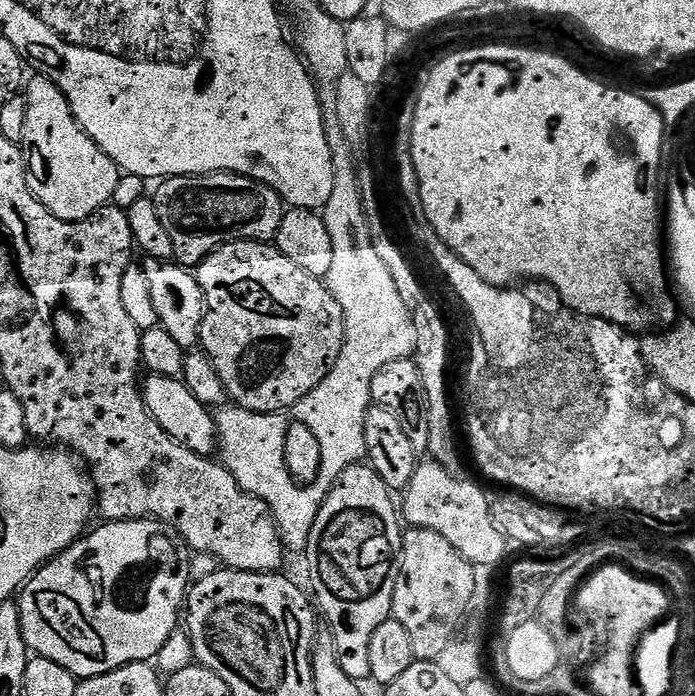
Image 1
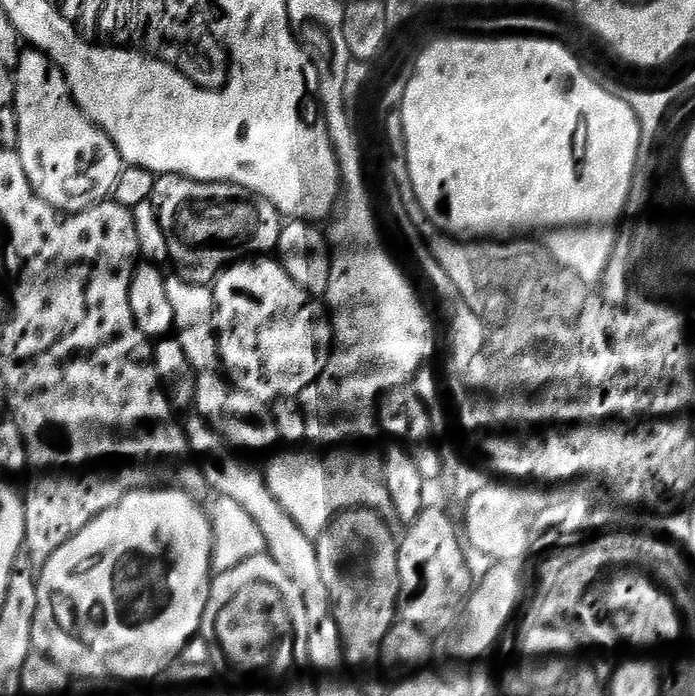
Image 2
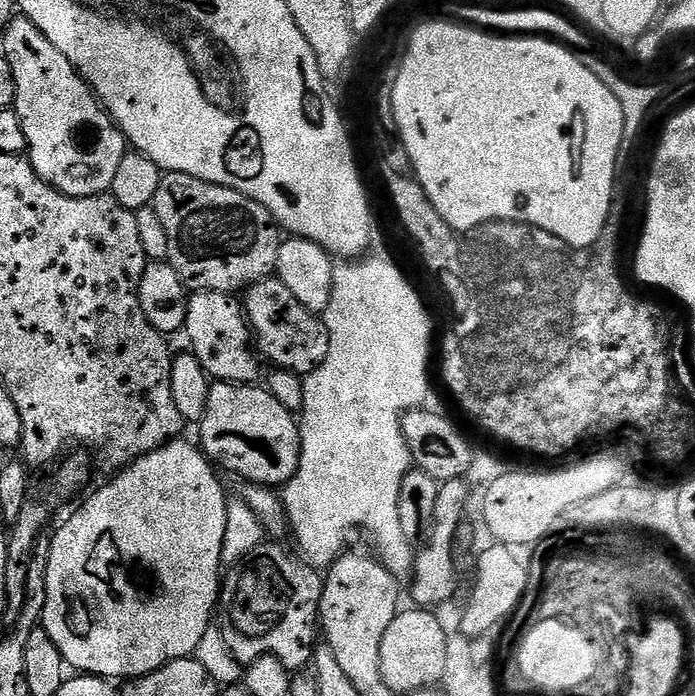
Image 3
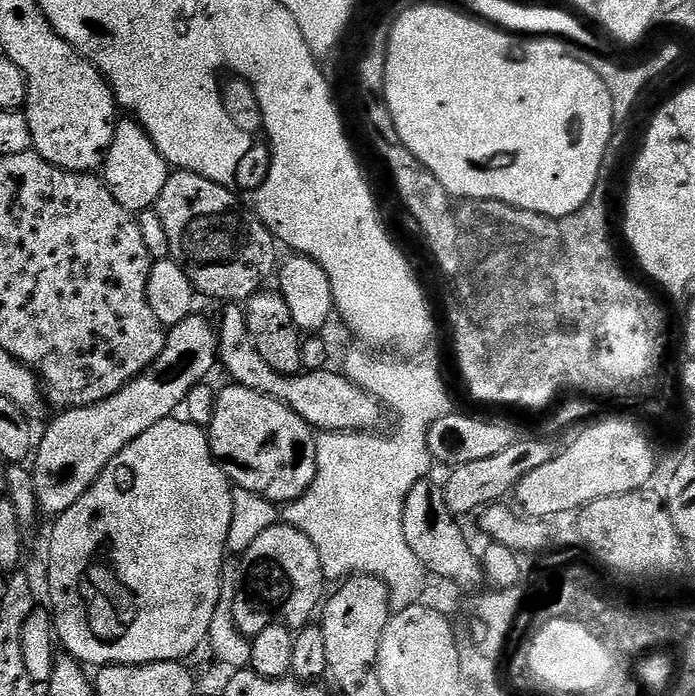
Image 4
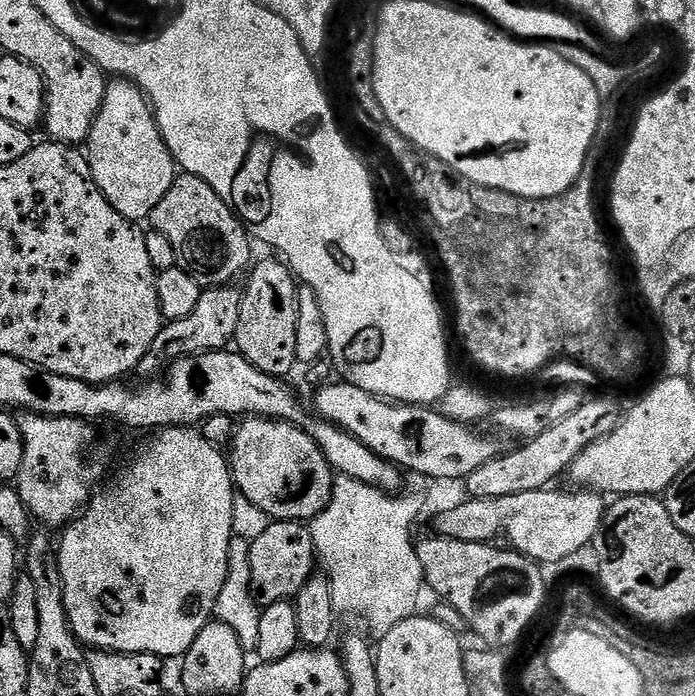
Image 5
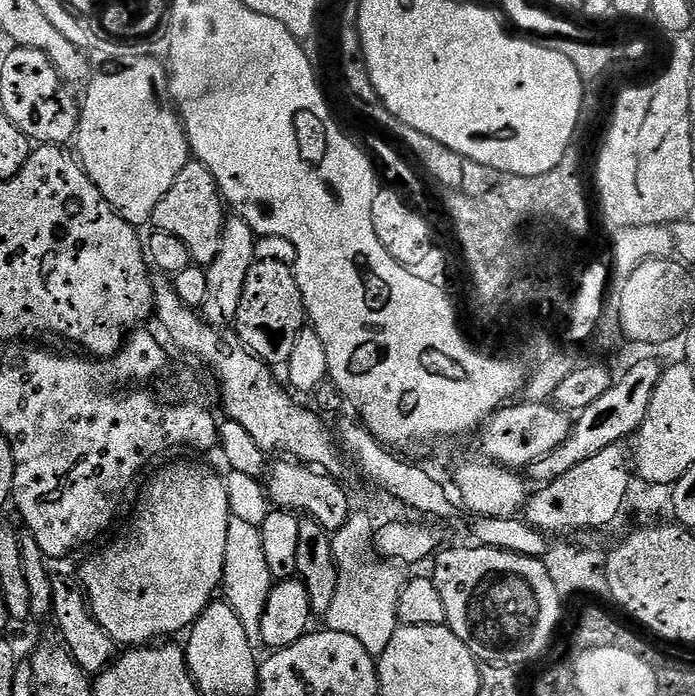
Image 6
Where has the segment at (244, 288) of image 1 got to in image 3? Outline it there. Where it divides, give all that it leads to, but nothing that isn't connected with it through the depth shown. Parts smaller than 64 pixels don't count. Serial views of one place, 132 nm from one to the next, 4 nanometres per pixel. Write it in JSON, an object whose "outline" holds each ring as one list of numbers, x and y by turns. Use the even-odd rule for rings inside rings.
{"outline":[[278,278,259,280,247,289,242,303,254,337,254,348,277,369,297,374,314,371,328,353,328,327,317,313,306,310]]}

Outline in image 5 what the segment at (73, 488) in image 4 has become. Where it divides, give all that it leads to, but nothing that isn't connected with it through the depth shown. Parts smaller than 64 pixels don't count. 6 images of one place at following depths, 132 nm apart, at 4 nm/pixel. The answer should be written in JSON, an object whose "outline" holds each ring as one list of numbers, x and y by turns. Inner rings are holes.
{"outline":[[236,286,203,289,198,298,198,306,194,306,194,310,186,314,186,318,167,321,160,329,152,352,168,352,167,359,174,361,182,356,200,356,204,352,227,349,233,343,238,330,241,295,241,289]]}

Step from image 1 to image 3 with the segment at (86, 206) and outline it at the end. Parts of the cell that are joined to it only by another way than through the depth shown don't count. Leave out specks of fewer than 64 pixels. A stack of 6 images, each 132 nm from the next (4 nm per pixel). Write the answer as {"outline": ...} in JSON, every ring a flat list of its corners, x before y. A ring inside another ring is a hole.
{"outline":[[17,14,2,30,4,48,2,55,10,62,10,70,14,70,14,86,16,87,16,103,14,105,18,118,22,118,22,131,26,133,28,151,26,159,34,166,34,170,50,187,58,189,67,196,98,196,107,193,114,182,114,174,118,174,118,166,126,151,126,141,115,120,108,114,107,108,96,99,95,92,80,77,78,70,30,22,27,16]]}

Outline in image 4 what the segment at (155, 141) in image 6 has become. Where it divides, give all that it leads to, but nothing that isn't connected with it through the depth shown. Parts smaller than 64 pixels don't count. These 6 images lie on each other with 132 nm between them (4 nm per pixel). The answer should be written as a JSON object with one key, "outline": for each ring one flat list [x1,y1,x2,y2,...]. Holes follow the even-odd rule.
{"outline":[[131,118,124,119,116,125,116,133,104,159,102,179,110,194,114,194,114,198,127,212,139,214,149,211,162,194,162,186,166,186,170,175,170,165,154,146,143,126]]}

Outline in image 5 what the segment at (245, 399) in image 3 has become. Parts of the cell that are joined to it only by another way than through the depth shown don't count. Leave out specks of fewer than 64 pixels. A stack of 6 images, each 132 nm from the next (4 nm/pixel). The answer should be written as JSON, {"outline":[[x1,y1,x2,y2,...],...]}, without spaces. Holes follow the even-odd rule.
{"outline":[[248,418,241,424,230,445,232,479,238,492,273,521,315,520,332,501,334,473,312,435,285,420]]}

